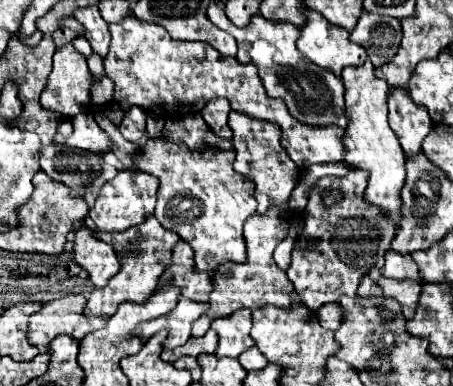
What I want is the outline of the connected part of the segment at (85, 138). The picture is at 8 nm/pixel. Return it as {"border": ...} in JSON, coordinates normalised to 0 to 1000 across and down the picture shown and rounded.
{"border":[[[199,290],[168,301],[159,316],[163,316],[163,342],[155,352],[124,347],[119,352],[124,373],[146,373],[208,399],[225,399],[230,383],[238,383],[238,352],[221,342],[221,326],[208,316],[208,301]]]}

